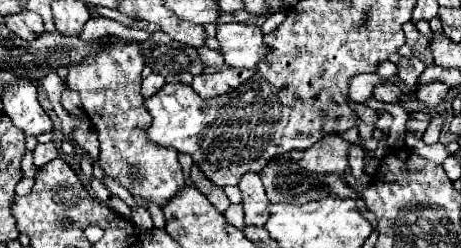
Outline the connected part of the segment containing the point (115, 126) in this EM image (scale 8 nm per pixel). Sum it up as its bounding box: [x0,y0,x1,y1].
[67,39,185,205]

